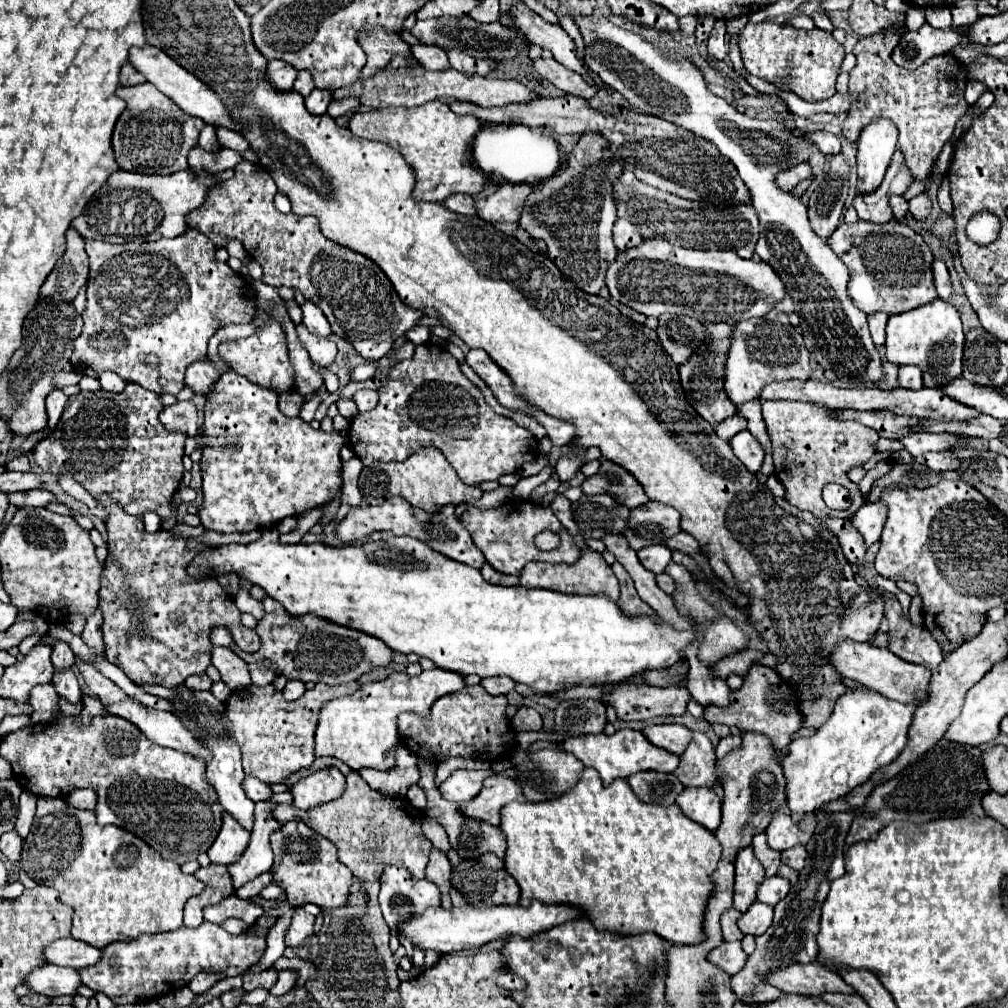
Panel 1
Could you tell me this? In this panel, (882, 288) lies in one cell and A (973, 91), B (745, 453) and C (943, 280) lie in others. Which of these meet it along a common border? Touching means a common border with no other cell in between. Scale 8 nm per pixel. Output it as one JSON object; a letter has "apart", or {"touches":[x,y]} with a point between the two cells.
{"A":"apart","B":"apart","C":{"touches":[933,280]}}

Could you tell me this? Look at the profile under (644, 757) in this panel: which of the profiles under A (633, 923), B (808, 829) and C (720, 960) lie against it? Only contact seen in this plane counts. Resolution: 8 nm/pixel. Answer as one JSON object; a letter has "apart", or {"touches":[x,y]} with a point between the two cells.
{"A":{"touches":[601,778]},"B":"apart","C":"apart"}

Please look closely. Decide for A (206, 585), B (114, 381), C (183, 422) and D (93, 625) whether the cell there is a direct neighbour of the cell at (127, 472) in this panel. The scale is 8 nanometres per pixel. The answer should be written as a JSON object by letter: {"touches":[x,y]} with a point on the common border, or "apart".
{"A":{"touches":[118,505]},"B":{"touches":[114,392]},"C":{"touches":[165,426]},"D":"apart"}

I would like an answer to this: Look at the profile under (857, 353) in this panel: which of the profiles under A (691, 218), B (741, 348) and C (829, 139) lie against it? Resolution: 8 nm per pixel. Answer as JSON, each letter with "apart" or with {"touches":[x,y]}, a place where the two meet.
{"A":{"touches":[758,225]},"B":{"touches":[805,346]},"C":{"touches":[808,140]}}

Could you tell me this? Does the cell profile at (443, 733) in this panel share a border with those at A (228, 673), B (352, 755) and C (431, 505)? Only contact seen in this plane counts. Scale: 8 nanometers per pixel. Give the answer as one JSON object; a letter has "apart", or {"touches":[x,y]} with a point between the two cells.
{"A":"apart","B":{"touches":[422,716]},"C":"apart"}

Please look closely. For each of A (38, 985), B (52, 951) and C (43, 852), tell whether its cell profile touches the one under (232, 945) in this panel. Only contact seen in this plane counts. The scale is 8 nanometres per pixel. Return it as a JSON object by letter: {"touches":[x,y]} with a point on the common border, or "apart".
{"A":{"touches":[78,975]},"B":{"touches":[94,963]},"C":{"touches":[140,936]}}

